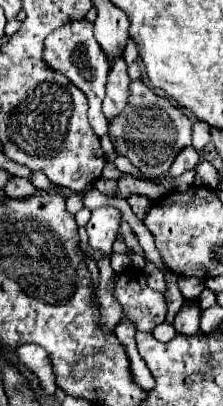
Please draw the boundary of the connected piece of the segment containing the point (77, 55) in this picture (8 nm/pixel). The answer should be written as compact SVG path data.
M78 19L78 21L68 21L62 27L58 27L56 31L52 31L46 37L46 49L44 49L44 61L50 65L50 69L64 73L80 91L86 93L90 109L88 109L88 119L90 119L90 127L92 131L102 137L108 133L108 121L102 113L102 101L106 97L106 79L108 79L108 71L110 65L106 61L106 55L102 53L100 45L94 39L92 33L92 23L86 19Z

